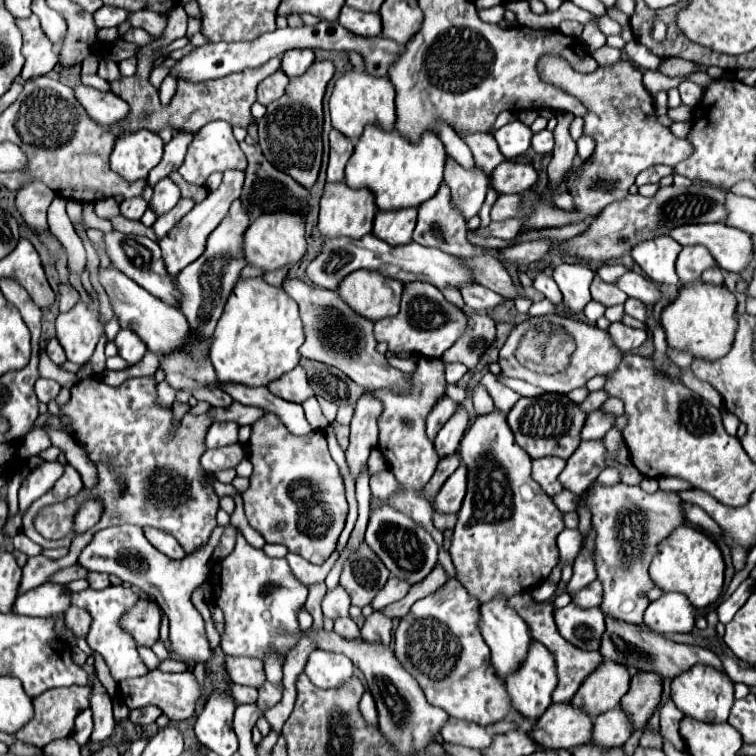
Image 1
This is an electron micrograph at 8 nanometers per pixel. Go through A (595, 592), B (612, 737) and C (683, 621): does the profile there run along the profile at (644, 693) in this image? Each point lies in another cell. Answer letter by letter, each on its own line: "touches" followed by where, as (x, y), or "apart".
A: apart
B: touches (627, 716)
C: apart

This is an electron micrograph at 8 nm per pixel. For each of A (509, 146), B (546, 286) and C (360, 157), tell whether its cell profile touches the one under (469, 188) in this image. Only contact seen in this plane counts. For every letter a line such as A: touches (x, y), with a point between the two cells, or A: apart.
A: apart
B: apart
C: touches (444, 169)

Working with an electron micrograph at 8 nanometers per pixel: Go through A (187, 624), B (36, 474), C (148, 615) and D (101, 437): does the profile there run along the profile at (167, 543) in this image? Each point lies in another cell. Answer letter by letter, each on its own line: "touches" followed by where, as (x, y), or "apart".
A: touches (159, 550)
B: apart
C: apart
D: touches (171, 536)

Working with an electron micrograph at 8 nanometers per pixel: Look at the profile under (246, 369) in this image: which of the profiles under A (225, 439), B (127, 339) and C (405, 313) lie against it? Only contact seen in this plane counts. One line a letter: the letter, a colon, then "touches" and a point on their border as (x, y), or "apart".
A: apart
B: apart
C: apart

